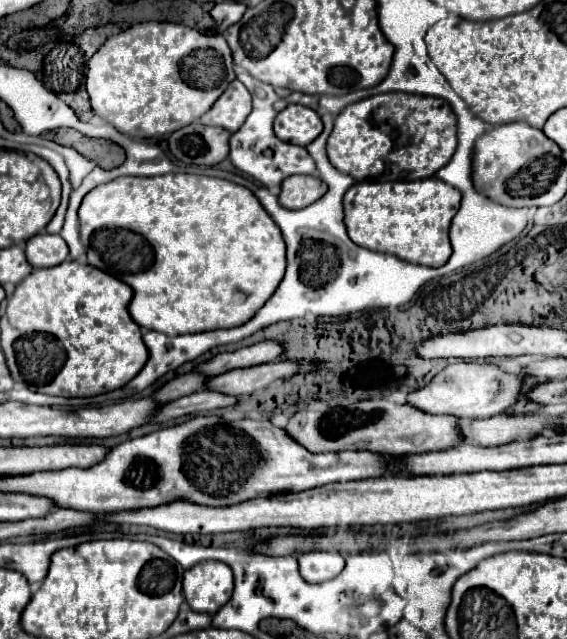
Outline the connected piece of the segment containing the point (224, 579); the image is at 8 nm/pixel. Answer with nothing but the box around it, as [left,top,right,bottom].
[183,561,233,615]

